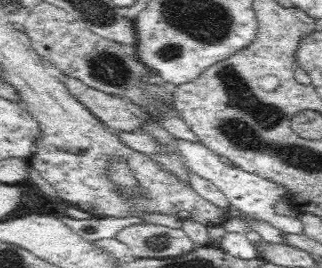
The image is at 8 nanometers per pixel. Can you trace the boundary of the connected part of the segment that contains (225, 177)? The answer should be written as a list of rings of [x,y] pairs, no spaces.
[[[175,137],[176,147],[181,157],[183,168],[192,176],[210,182],[228,200],[229,205],[237,206],[243,212],[261,219],[265,219],[280,231],[301,233],[301,221],[299,216],[277,214],[272,207],[273,201],[283,200],[284,192],[272,182],[261,180],[252,174],[247,174],[238,168],[225,166],[218,159],[218,154],[211,152],[202,142],[193,139]]]

